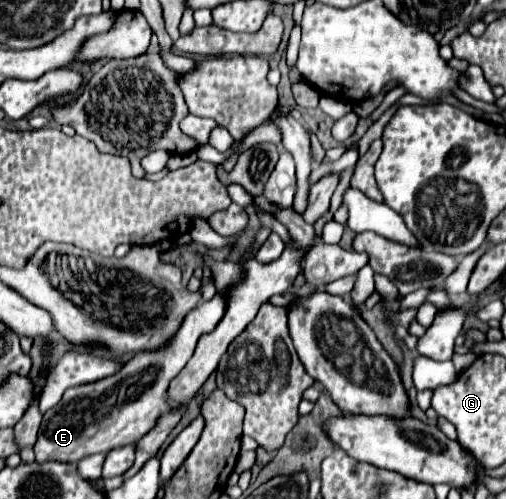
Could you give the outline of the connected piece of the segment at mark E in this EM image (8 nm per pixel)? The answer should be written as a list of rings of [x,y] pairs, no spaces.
[[[217,292],[209,302],[199,302],[183,318],[179,332],[175,332],[173,340],[167,342],[167,348],[159,348],[159,352],[137,352],[117,374],[67,390],[61,402],[43,414],[35,442],[35,458],[39,462],[57,460],[73,464],[87,454],[109,452],[113,448],[133,444],[139,440],[139,436],[145,436],[151,428],[155,428],[159,416],[173,408],[167,398],[171,380],[193,356],[197,340],[219,324],[225,308],[227,292]]]

